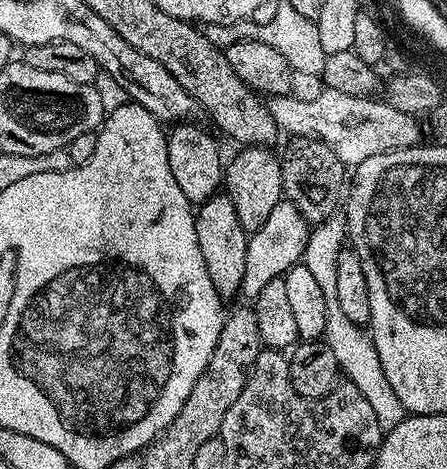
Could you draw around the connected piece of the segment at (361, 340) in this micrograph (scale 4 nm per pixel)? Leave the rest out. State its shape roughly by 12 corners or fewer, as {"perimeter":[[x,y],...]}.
{"perimeter":[[336,211],[307,234],[301,263],[325,291],[322,340],[384,431],[409,415],[364,326],[337,303]]}

